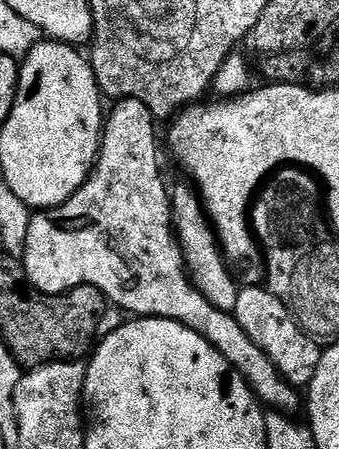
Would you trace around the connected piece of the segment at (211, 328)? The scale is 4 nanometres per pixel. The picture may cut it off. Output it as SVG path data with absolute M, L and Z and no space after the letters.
M121 99L114 106L105 119L99 157L81 189L60 207L39 209L32 214L27 246L21 258L21 264L27 270L26 282L43 295L65 295L74 287L96 287L114 306L116 303L121 310L132 311L132 316L175 319L217 348L225 361L229 361L229 365L247 380L260 404L268 408L271 406L270 410L275 413L298 416L301 395L291 388L294 387L292 380L285 378L273 361L269 361L265 352L251 340L249 333L241 329L234 314L209 305L209 301L205 301L203 294L192 285L187 268L183 265L183 250L179 248L175 229L171 225L170 202L154 203L151 200L151 194L159 187L158 181L151 179L151 163L159 159L155 152L156 117L145 103L136 99Z

